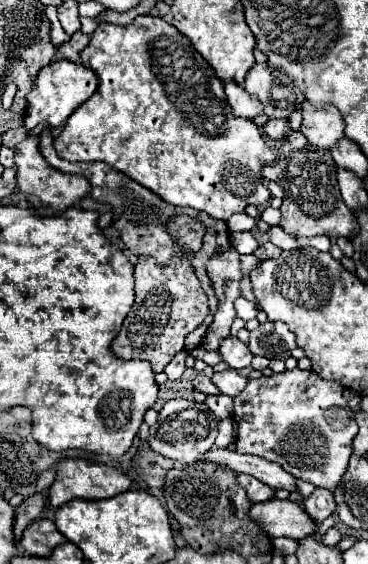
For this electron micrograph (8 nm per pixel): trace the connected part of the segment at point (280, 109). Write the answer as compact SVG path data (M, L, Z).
M255 64L245 78L245 90L261 100L269 118L289 118L301 110L305 96L293 86L291 78L275 74L269 64Z

